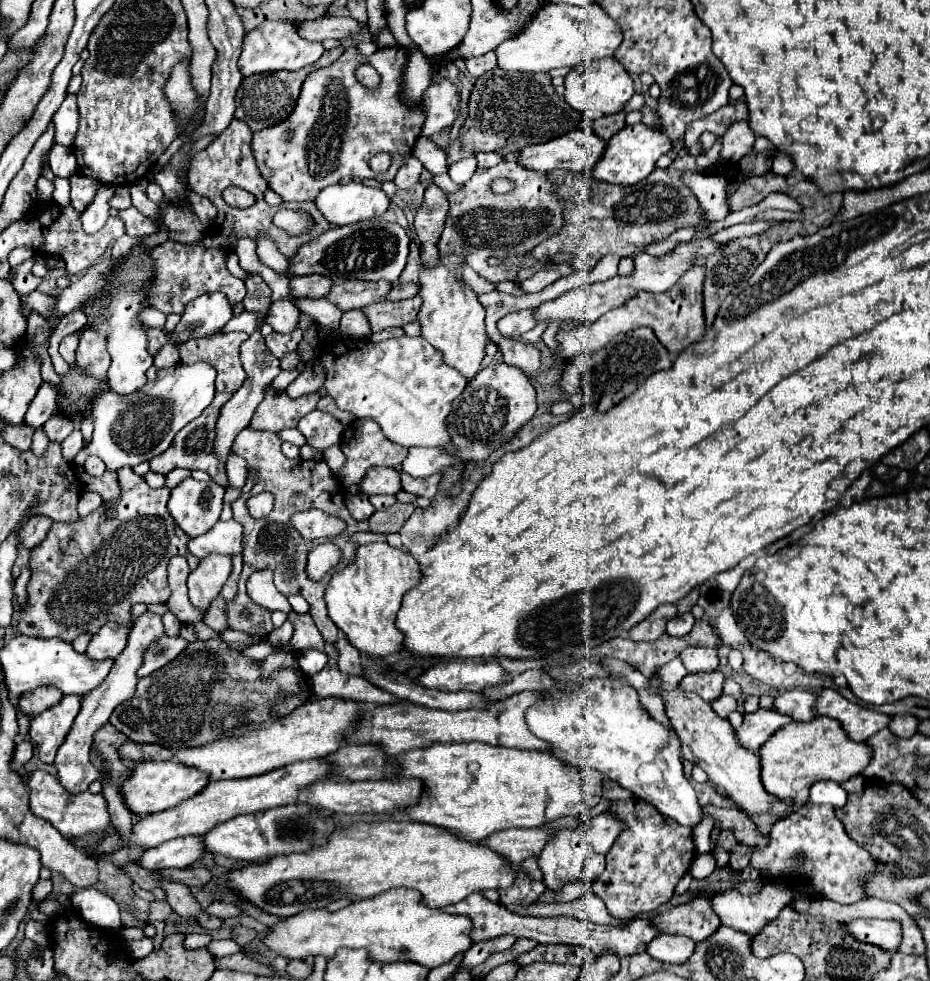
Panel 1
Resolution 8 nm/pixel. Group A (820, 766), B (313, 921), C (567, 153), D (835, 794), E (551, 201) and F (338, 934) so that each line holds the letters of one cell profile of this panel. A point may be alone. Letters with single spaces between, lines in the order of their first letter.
A
B F
C
D
E

